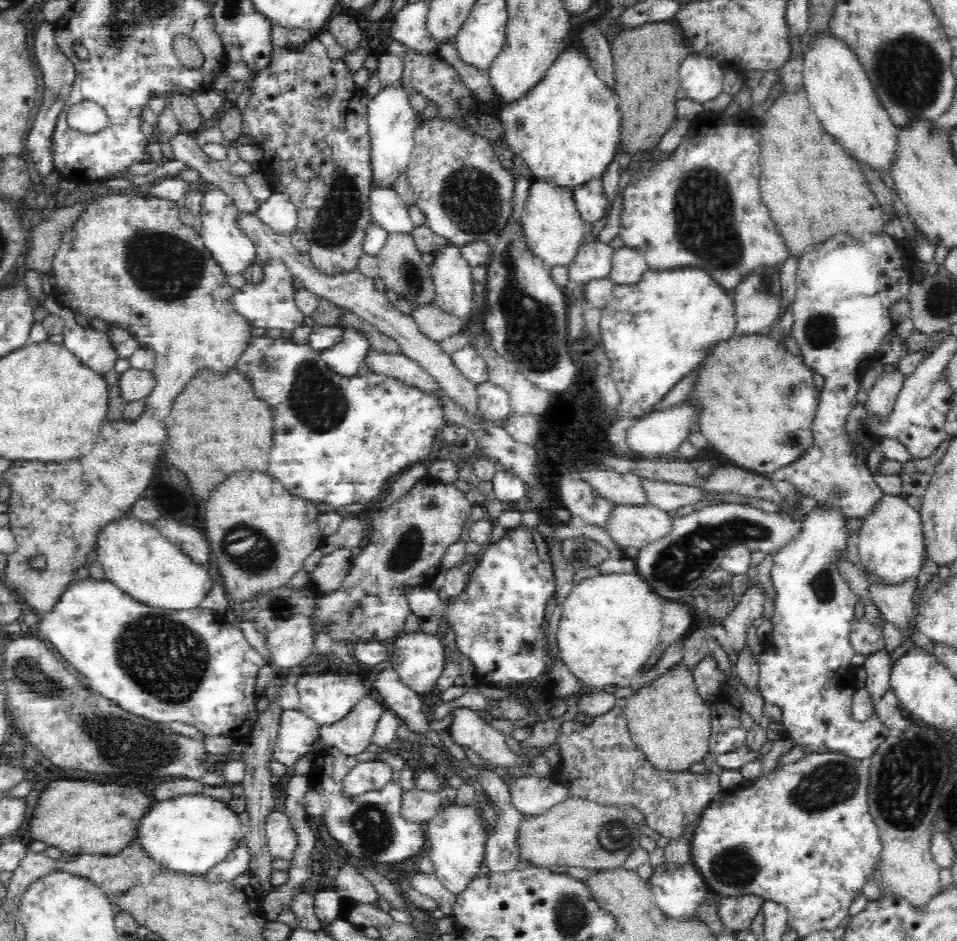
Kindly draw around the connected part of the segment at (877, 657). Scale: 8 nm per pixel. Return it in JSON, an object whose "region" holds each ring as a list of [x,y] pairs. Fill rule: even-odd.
{"region":[[[885,650],[872,654],[870,658],[866,658],[861,666],[867,673],[865,686],[868,694],[870,694],[872,704],[875,704],[874,708],[884,694],[890,691],[891,666],[890,655],[886,654]]]}

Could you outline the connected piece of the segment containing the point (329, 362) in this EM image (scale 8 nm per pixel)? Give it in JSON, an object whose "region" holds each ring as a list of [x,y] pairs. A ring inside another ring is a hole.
{"region":[[[346,326],[340,342],[322,351],[320,358],[333,372],[351,377],[364,370],[372,348],[373,344],[360,327]]]}

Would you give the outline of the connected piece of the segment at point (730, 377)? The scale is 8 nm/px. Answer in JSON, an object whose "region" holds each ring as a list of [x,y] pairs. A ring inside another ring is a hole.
{"region":[[[758,335],[732,338],[722,342],[722,346],[710,354],[700,370],[694,394],[702,398],[702,406],[706,410],[700,412],[697,430],[710,440],[712,448],[726,455],[736,467],[765,476],[794,465],[810,450],[814,444],[812,424],[821,392],[814,384],[813,371],[805,366],[801,357],[788,352],[780,341]],[[796,386],[806,392],[794,392]]]}

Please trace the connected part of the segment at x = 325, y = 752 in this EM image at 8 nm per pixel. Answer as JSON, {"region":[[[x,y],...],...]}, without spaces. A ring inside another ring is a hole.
{"region":[[[320,748],[316,752],[308,774],[308,784],[316,790],[324,804],[322,825],[326,826],[330,838],[338,842],[338,846],[348,857],[356,857],[362,862],[373,862],[374,866],[386,864],[394,867],[422,854],[428,840],[427,832],[423,832],[425,826],[421,822],[409,822],[401,815],[404,790],[400,786],[400,773],[404,766],[405,762],[400,755],[391,754],[389,748],[381,749],[378,753],[364,751],[358,756],[346,756],[335,748]],[[374,761],[385,762],[392,768],[393,777],[388,786],[384,785],[380,790],[360,794],[356,798],[344,798],[341,790],[346,774],[360,762]]]}

